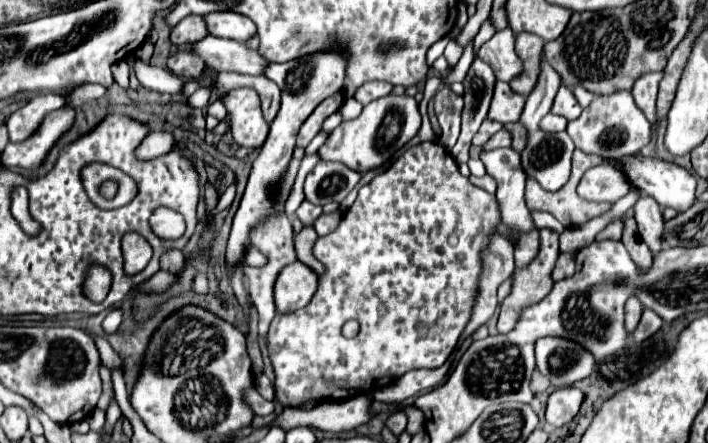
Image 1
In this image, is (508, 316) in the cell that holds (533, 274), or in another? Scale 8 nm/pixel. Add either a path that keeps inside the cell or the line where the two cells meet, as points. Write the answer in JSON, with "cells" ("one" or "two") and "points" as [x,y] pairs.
{"cells":"one","points":[[522,296]]}

